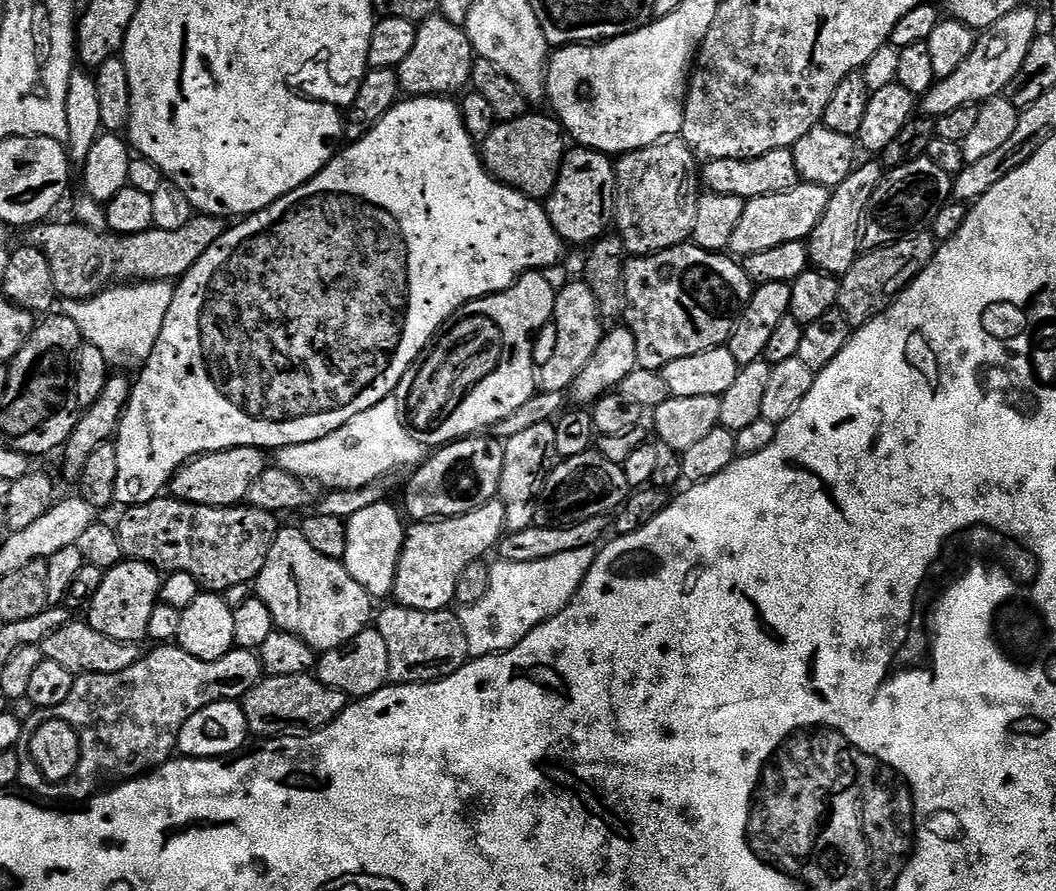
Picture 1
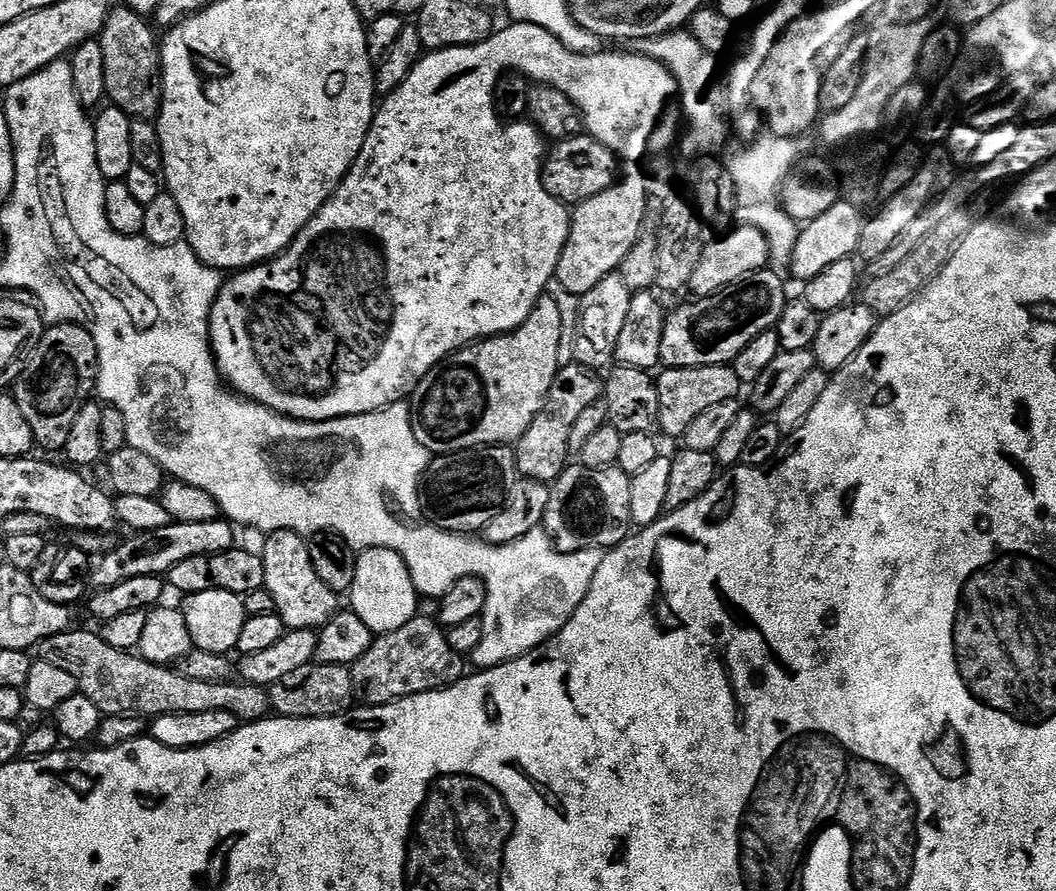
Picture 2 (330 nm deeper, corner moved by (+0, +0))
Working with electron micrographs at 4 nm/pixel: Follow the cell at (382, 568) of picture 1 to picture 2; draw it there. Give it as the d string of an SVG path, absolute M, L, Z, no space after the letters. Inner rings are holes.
M365 548L356 557L354 586L350 593L351 611L356 612L374 634L398 630L418 614L416 584L406 562L397 552L389 548Z

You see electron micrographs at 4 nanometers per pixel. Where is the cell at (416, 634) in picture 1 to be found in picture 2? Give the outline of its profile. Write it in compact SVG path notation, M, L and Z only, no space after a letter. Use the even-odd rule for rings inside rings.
M417 614L410 622L406 622L406 626L377 635L372 641L370 650L366 650L366 654L362 654L362 658L358 658L358 662L351 665L356 700L361 705L371 706L389 704L400 700L403 696L437 692L440 688L448 688L454 682L464 679L466 675L464 664L466 664L465 657L450 650L447 631L432 616L430 618L424 614Z

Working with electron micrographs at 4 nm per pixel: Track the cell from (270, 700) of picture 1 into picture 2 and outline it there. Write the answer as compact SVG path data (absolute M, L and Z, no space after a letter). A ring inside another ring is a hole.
M69 630L46 638L38 646L39 659L67 670L76 683L79 695L90 698L98 706L101 717L138 716L155 718L170 714L206 714L210 710L222 710L234 714L237 722L253 724L269 715L268 693L261 685L243 682L194 682L175 667L155 664L145 660L135 651L114 650L96 632Z

